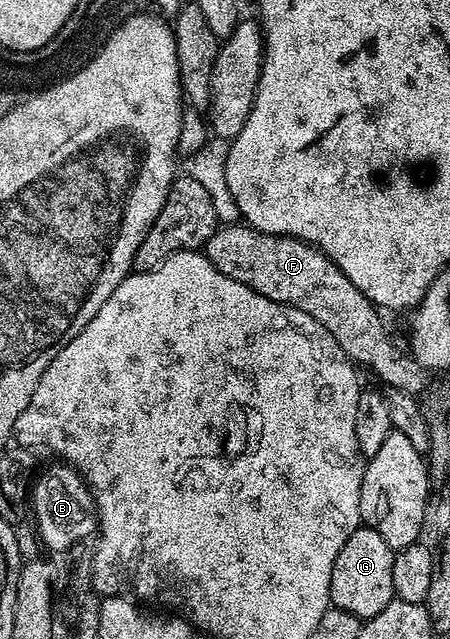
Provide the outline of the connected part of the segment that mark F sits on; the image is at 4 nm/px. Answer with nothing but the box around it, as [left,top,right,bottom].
[204,223,431,395]

